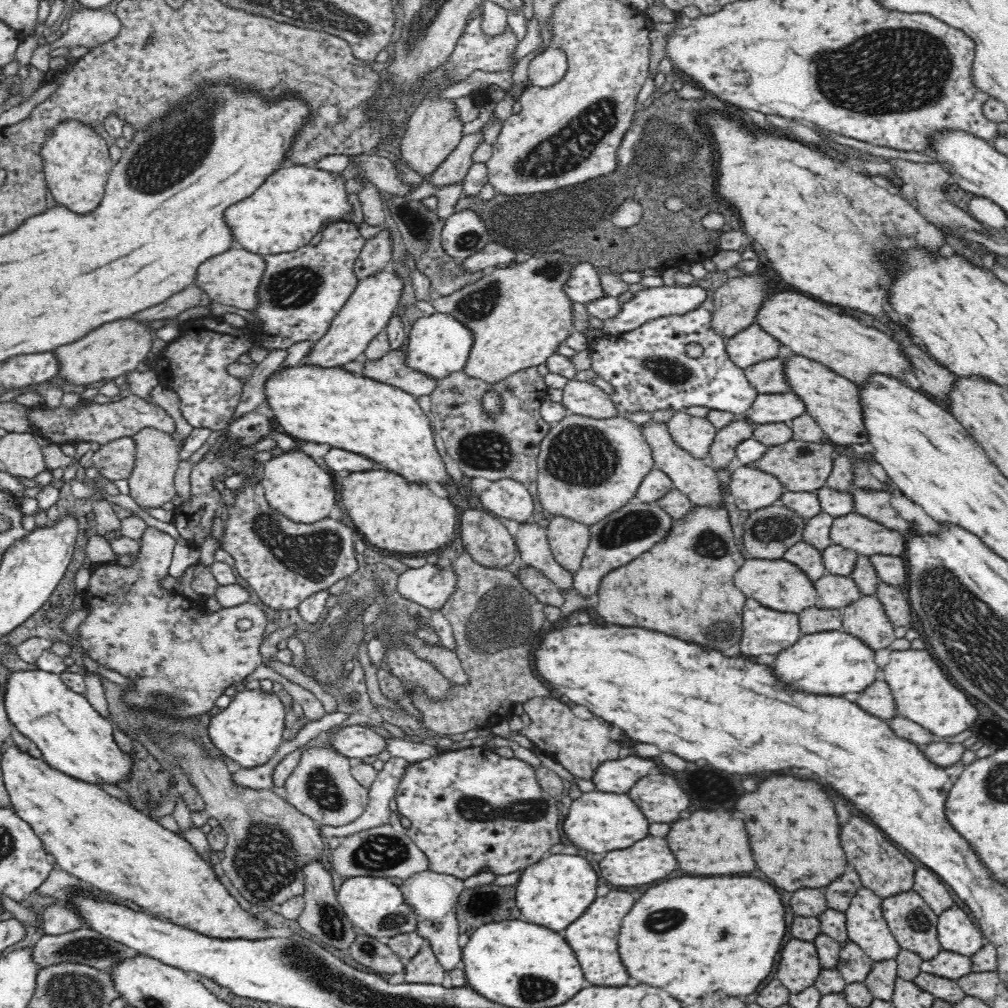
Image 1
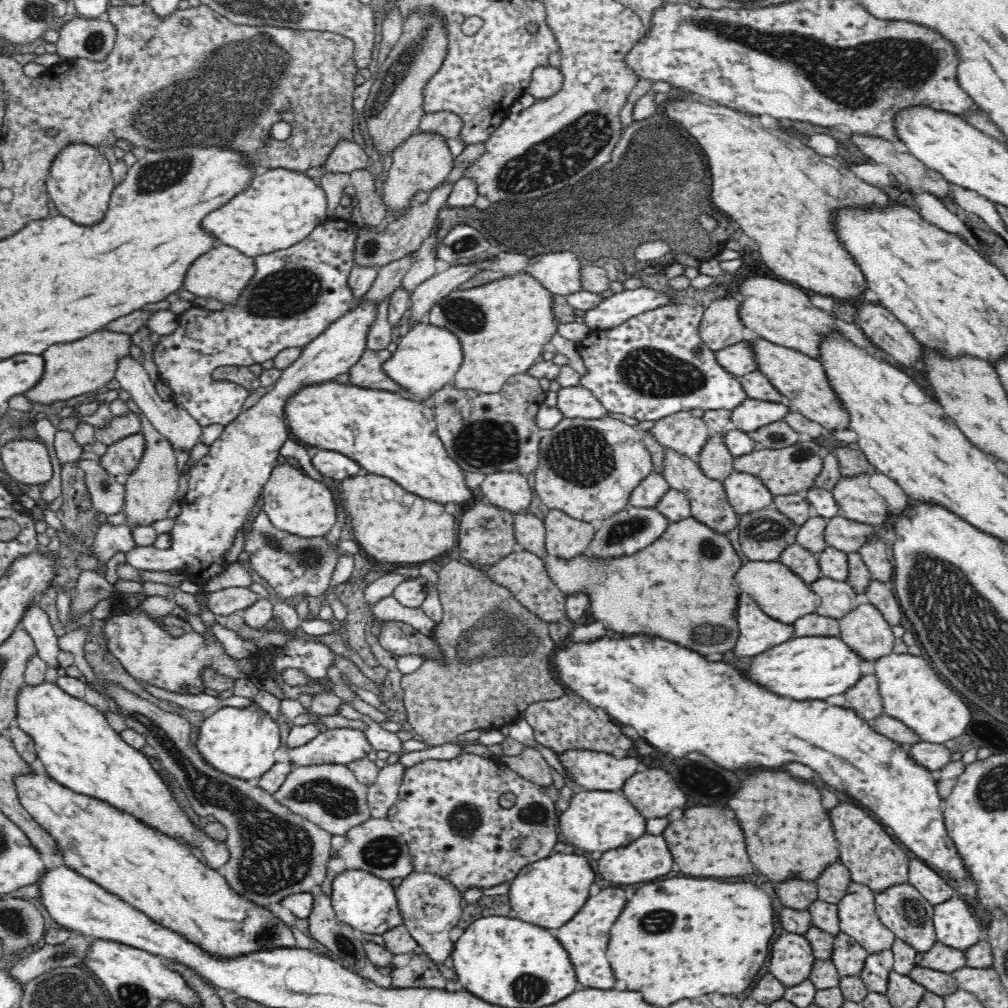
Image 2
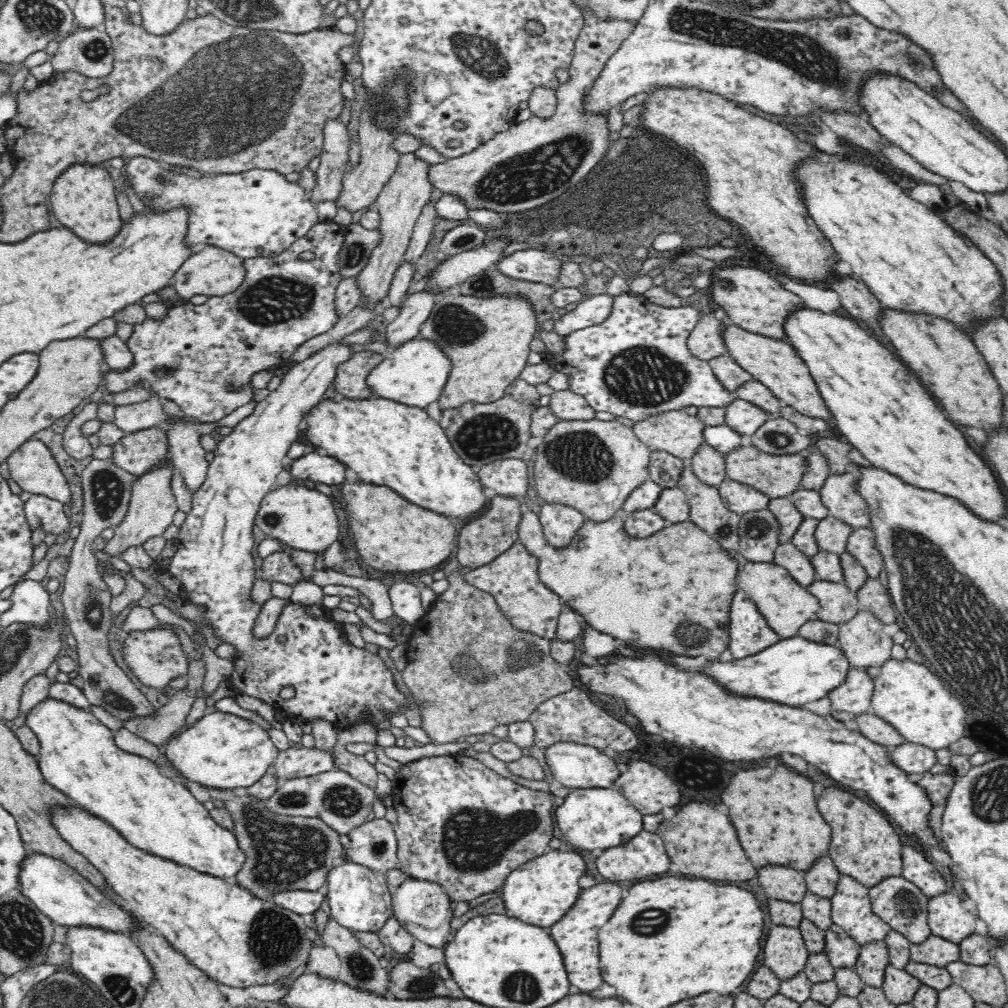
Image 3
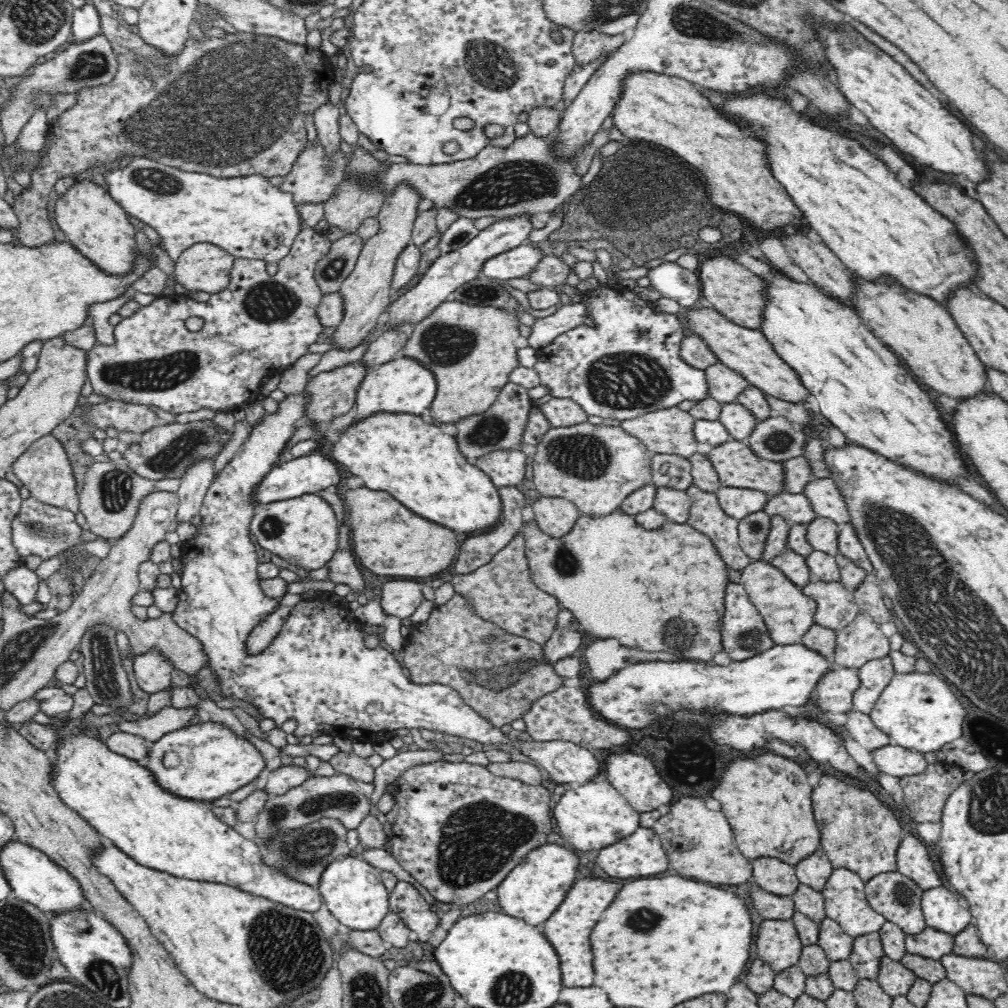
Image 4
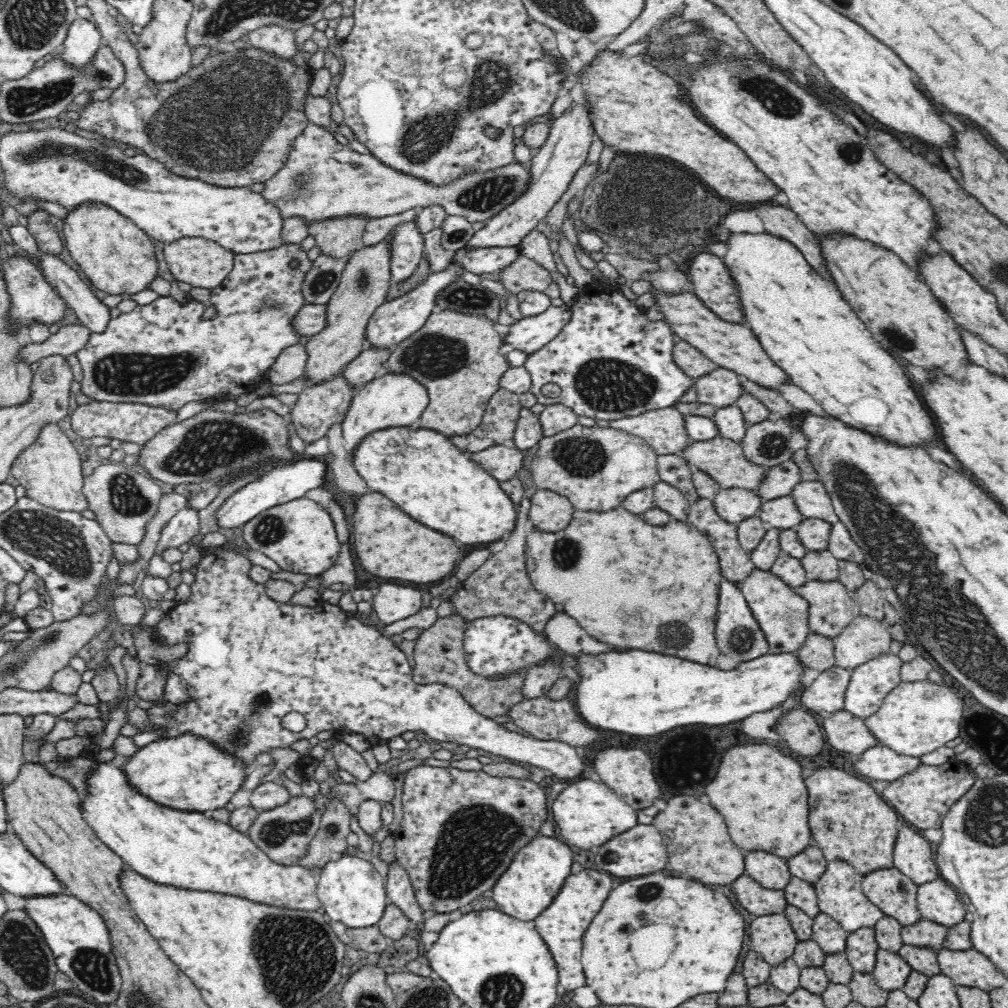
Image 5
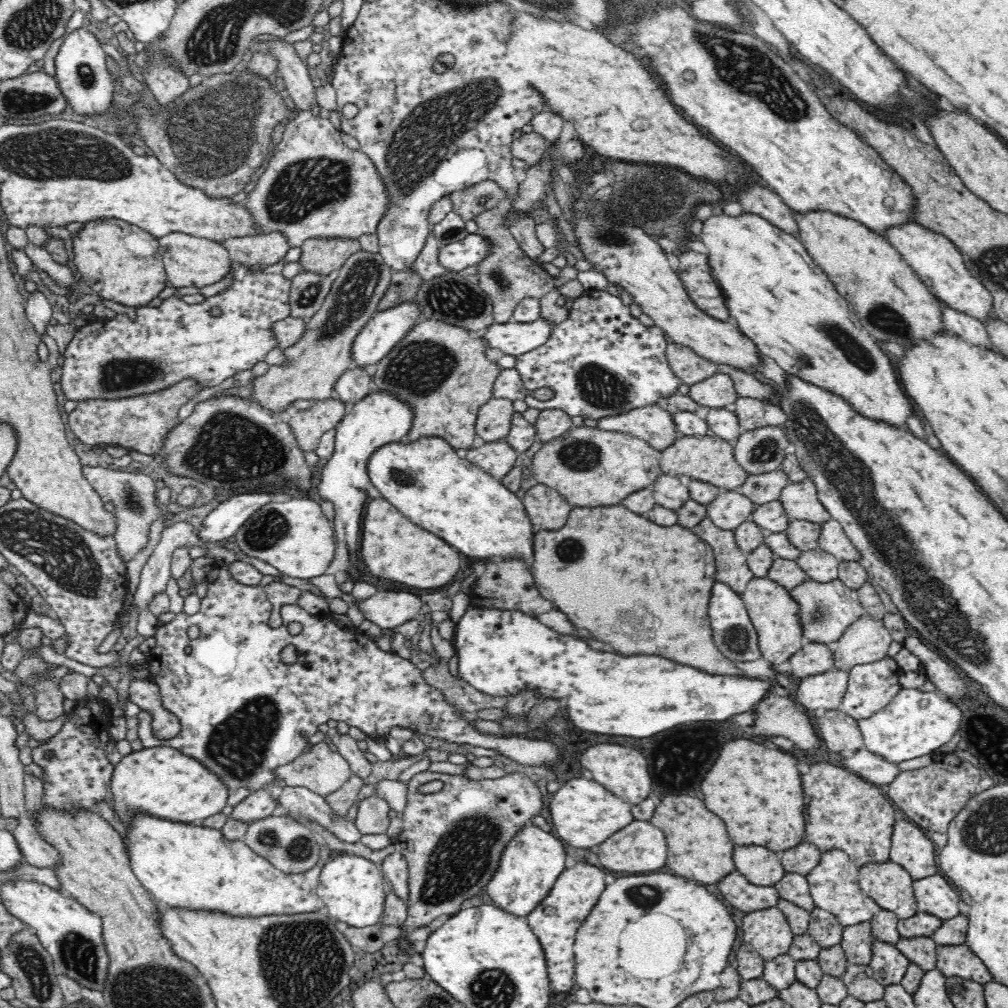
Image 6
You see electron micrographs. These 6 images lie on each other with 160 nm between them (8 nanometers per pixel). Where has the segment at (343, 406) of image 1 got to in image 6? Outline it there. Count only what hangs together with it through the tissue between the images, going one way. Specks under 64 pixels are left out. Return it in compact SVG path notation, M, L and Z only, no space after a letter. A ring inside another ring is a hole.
M428 436L403 444L394 442L374 452L368 464L368 475L381 496L394 504L404 516L408 516L420 528L446 540L460 554L486 562L500 556L501 560L523 560L533 562L534 534L537 528L532 524L523 501L506 488L499 479L472 464L468 459L458 457L456 451L442 438Z

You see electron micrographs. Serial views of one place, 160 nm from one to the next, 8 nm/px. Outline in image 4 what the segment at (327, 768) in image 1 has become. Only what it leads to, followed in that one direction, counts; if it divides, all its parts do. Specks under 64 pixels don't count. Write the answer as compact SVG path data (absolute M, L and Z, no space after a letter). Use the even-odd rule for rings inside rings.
M344 773L331 776L314 775L300 786L293 786L284 794L270 794L264 808L256 816L255 830L260 840L270 840L274 831L293 830L316 820L331 818L340 821L344 828L356 830L370 812L374 782L365 783Z

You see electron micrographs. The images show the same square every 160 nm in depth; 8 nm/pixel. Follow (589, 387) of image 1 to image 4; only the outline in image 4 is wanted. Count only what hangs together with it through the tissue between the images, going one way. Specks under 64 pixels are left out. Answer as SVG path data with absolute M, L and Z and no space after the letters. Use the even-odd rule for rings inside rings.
M552 398L540 407L552 427L574 426L586 422L583 408L570 398Z

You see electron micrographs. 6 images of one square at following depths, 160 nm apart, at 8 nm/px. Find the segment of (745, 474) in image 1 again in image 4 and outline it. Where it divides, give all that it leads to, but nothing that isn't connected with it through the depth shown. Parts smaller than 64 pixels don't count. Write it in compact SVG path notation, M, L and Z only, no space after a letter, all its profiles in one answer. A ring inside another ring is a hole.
M721 486L716 493L723 511L738 520L764 510L769 499L766 493L750 488Z

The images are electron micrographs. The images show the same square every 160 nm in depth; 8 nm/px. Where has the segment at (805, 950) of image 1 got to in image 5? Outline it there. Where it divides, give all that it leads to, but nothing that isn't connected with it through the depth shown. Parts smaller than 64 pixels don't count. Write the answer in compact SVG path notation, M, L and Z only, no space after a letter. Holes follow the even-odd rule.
M782 913L757 916L750 924L750 946L773 967L793 956L798 944L789 918Z

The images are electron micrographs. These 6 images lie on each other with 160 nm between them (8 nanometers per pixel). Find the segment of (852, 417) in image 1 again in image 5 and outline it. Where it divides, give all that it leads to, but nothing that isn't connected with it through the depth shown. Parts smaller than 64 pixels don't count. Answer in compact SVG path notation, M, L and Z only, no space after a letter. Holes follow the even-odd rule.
M693 291L677 295L658 294L658 306L664 314L665 322L669 324L671 330L674 330L674 334L697 348L718 367L727 368L739 376L746 376L748 380L764 388L778 390L781 385L791 382L790 376L763 350L763 346L747 324L741 325L722 320Z

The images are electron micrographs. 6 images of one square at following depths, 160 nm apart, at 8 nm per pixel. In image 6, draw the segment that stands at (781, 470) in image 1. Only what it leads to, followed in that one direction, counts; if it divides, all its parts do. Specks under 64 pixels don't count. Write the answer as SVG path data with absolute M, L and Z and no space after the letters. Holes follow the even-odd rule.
M710 434L676 436L666 448L659 451L659 467L664 474L673 474L686 480L698 479L728 491L737 490L748 476L734 460L733 445Z

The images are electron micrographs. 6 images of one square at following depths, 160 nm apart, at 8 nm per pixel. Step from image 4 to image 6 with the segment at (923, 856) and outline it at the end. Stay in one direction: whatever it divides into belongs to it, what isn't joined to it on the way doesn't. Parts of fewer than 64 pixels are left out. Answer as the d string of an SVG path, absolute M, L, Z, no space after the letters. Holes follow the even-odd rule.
M896 820L891 836L890 861L902 865L912 879L918 880L940 872L936 859L934 843L925 830L918 830L910 820Z

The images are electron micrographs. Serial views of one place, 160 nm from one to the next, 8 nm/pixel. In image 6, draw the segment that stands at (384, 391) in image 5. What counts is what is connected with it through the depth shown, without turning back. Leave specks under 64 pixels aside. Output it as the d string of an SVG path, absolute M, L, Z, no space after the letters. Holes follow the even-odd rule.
M372 390L362 400L358 400L352 410L343 416L335 427L334 453L322 468L318 482L318 496L334 504L334 528L338 542L346 548L348 558L356 560L362 540L362 518L368 504L368 488L372 481L368 475L368 464L378 448L401 442L411 427L411 412L403 402L399 402L385 392Z

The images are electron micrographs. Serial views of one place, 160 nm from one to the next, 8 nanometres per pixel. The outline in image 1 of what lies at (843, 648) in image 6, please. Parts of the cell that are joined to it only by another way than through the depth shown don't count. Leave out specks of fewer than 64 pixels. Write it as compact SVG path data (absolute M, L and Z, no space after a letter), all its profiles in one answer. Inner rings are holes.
M863 595L857 602L850 604L842 609L841 613L842 626L841 630L862 640L862 643L868 645L872 650L882 650L897 640L894 634L893 624L886 614L884 606L874 595Z

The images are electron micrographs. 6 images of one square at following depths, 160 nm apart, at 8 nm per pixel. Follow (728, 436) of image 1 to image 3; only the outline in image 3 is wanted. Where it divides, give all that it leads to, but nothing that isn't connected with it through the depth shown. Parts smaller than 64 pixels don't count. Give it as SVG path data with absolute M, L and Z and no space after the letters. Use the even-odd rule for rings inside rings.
M707 442L687 461L696 476L710 486L718 486L727 479L724 453L710 446Z

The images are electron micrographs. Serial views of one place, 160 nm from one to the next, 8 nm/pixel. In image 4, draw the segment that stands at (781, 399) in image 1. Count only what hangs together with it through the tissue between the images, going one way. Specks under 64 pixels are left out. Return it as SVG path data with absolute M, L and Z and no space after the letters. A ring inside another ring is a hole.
M731 401L722 405L719 421L727 428L732 439L742 441L753 433L753 430L759 423L752 411L737 401Z

